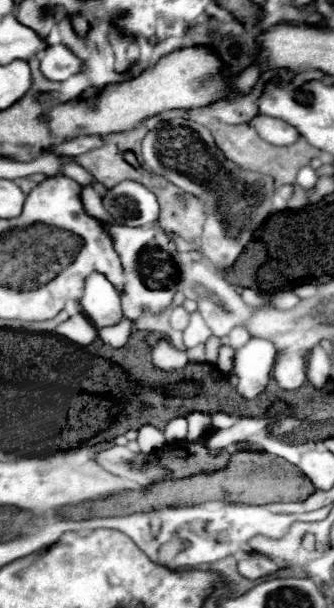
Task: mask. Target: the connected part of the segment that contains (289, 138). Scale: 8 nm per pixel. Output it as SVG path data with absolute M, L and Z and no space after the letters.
M259 115L251 121L251 125L259 133L259 137L263 137L265 141L269 141L273 145L291 145L301 137L293 125L289 125L281 119L275 119L275 117L261 117Z

